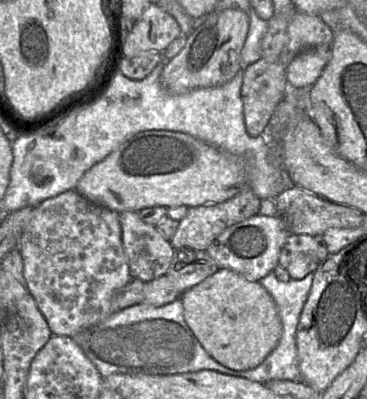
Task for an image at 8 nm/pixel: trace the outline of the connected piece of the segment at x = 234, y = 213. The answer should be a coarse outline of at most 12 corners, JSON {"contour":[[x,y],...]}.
{"contour":[[246,187],[222,203],[190,207],[170,243],[205,251],[225,229],[258,214]]}

